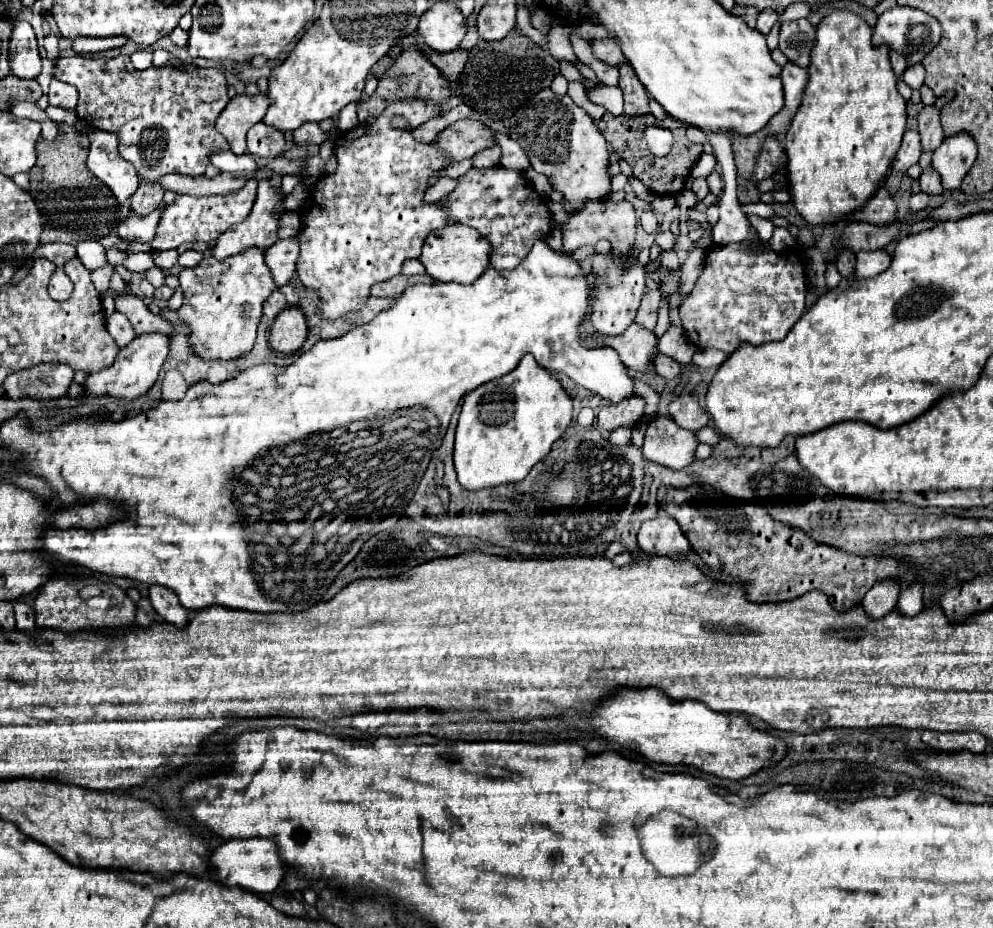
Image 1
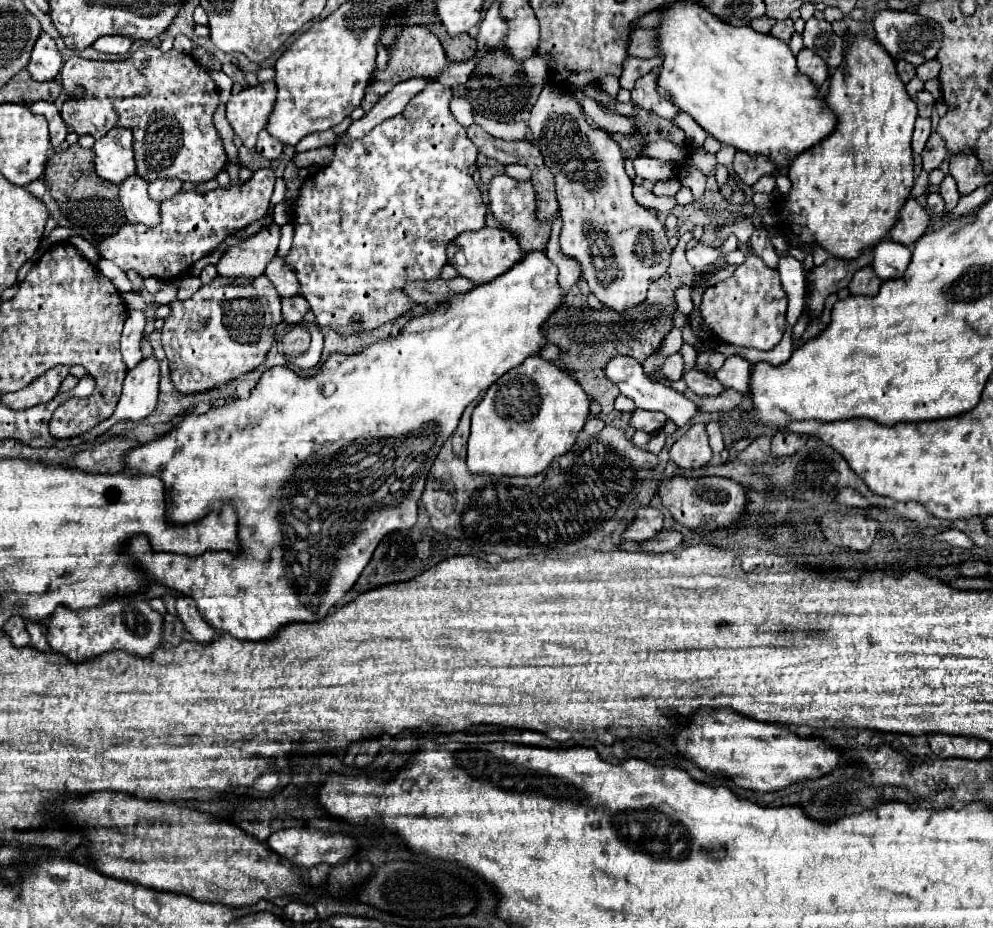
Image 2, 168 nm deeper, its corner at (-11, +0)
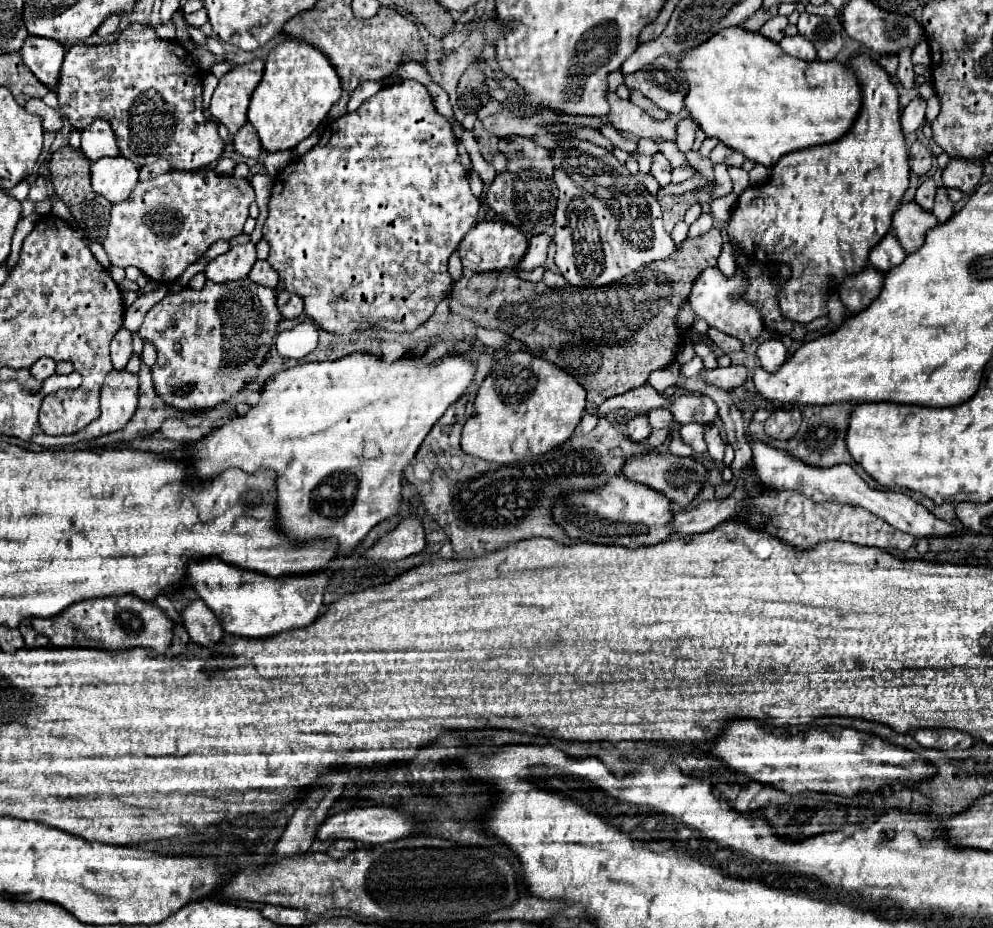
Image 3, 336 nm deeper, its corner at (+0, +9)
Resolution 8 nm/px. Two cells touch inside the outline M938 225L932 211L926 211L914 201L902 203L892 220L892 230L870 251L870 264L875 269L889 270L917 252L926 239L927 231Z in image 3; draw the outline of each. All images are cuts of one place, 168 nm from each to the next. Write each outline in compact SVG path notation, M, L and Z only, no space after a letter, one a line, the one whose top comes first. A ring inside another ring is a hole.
M914 201L902 203L892 220L892 230L906 255L917 252L924 245L927 231L937 225L938 219L932 211L926 211Z
M889 230L887 235L873 247L870 251L870 264L875 269L888 273L889 270L897 265L901 265L901 262L907 257L905 250L894 233L894 230Z

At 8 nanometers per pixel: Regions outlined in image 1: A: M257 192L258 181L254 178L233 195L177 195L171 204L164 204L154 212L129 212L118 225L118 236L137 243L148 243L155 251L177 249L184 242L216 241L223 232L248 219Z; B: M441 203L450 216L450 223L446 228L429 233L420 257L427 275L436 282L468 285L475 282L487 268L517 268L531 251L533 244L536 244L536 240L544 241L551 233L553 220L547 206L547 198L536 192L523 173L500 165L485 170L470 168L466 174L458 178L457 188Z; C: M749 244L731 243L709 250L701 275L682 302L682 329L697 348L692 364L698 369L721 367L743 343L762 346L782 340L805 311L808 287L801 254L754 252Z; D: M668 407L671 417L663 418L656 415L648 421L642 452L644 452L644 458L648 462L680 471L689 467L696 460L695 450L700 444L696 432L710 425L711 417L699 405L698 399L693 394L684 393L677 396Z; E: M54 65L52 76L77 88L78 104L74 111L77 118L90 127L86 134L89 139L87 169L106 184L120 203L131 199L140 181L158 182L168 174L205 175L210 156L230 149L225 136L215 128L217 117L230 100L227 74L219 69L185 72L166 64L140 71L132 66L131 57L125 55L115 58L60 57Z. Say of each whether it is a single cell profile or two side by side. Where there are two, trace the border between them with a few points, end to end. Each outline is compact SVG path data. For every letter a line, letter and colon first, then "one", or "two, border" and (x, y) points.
A: two, border (161, 208), (154, 236), (147, 242)
B: two, border (450, 223), (457, 222), (471, 225), (490, 243), (492, 248), (488, 264), (490, 267)
C: two, border (697, 349), (715, 348), (721, 349), (728, 354)
D: two, border (671, 416), (678, 425), (695, 433)
E: two, border (90, 128), (105, 129), (116, 134), (119, 138), (119, 154), (133, 166), (140, 180)

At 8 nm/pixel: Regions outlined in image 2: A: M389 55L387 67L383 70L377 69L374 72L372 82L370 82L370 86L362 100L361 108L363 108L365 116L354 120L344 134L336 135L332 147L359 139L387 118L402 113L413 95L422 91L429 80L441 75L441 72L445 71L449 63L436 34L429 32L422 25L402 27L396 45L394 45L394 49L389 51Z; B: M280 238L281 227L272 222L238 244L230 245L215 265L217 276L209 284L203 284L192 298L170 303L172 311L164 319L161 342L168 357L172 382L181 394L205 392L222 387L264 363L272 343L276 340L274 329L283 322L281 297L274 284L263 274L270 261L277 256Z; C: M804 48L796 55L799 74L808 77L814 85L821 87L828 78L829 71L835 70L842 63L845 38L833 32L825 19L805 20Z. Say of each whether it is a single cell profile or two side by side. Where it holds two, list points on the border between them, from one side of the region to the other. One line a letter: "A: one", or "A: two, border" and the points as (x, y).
A: two, border (429, 79), (417, 76), (397, 83), (365, 113)
B: two, border (262, 272), (251, 279), (240, 276), (217, 275)
C: two, border (804, 48), (806, 47), (813, 51), (829, 70)

